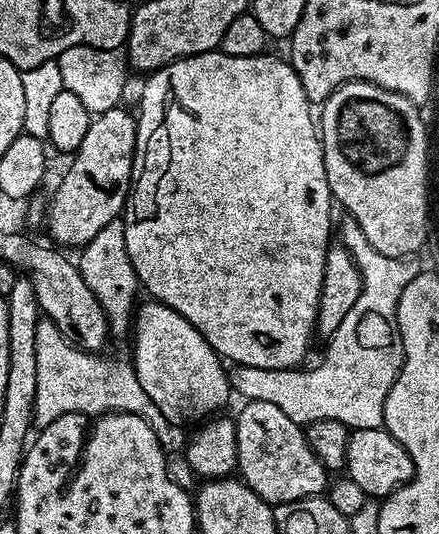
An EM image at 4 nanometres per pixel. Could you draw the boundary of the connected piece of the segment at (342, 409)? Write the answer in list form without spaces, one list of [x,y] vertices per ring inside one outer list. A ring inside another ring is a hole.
[[[346,219],[342,225],[341,244],[350,248],[356,267],[362,276],[362,290],[360,299],[352,306],[352,311],[344,315],[340,327],[336,327],[334,334],[325,342],[326,358],[315,369],[261,369],[247,365],[234,365],[229,370],[230,387],[235,394],[238,393],[246,401],[267,401],[275,407],[280,407],[284,415],[293,417],[302,423],[319,421],[320,419],[336,419],[340,423],[356,429],[381,429],[384,425],[384,403],[388,399],[388,391],[392,391],[392,383],[402,370],[402,336],[398,330],[398,300],[414,278],[415,266],[410,266],[409,260],[401,257],[380,255],[364,239],[364,231],[352,219]]]

